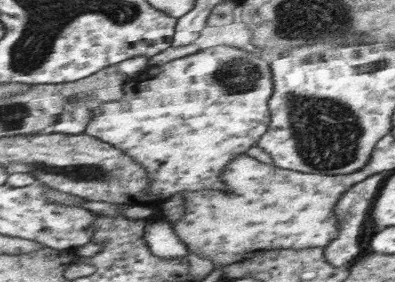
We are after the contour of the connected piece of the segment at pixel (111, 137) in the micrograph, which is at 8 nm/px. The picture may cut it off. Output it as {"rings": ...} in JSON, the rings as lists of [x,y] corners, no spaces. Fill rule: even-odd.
{"rings":[[[222,45],[220,47],[210,47],[203,51],[192,53],[191,55],[170,61],[162,66],[156,68],[158,74],[155,77],[145,79],[142,81],[135,80],[135,77],[128,80],[123,80],[125,95],[118,101],[103,102],[102,106],[98,105],[96,109],[92,109],[92,116],[90,123],[86,125],[85,133],[88,136],[100,139],[108,144],[114,145],[116,148],[124,151],[130,157],[134,157],[134,161],[139,162],[144,169],[148,170],[148,176],[152,177],[153,186],[149,187],[149,198],[156,199],[156,201],[163,202],[177,193],[198,193],[196,190],[206,190],[206,188],[214,188],[214,190],[228,190],[226,184],[222,182],[222,170],[228,166],[230,160],[238,158],[240,154],[244,154],[248,149],[251,149],[259,138],[266,132],[270,124],[270,113],[268,108],[268,101],[273,93],[272,76],[270,76],[270,68],[268,62],[262,60],[258,56],[258,50],[248,52],[248,49]]]}

